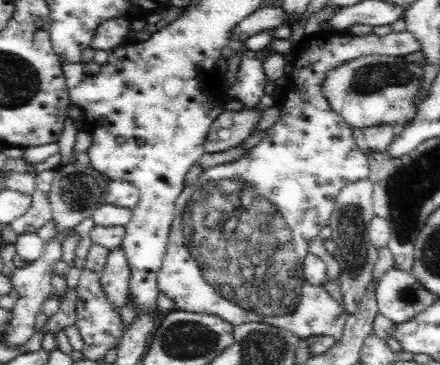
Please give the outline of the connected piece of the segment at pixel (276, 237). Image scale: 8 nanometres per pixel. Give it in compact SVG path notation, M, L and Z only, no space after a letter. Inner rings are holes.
M317 30L311 36L305 35L293 46L293 50L294 60L292 61L292 72L289 78L294 80L294 89L290 89L289 93L282 92L282 99L280 101L282 116L267 130L266 137L248 149L247 154L238 159L238 161L231 161L230 163L215 165L214 167L205 169L196 181L186 184L178 196L175 204L175 216L170 227L168 241L166 241L166 251L164 251L164 257L162 257L160 263L160 271L157 275L157 284L159 291L166 294L166 297L169 297L173 301L174 307L178 311L218 316L222 320L230 322L233 326L242 325L250 321L259 321L260 323L269 323L274 327L288 329L294 335L301 337L302 340L310 337L310 335L322 335L330 336L337 342L342 339L347 313L344 311L341 303L334 300L322 286L308 283L308 280L303 277L300 263L308 255L308 241L310 241L310 237L318 236L320 229L329 224L328 219L330 219L335 207L335 197L338 195L338 191L352 181L369 177L370 166L366 153L358 148L354 138L352 138L350 126L342 116L332 109L332 106L328 103L326 97L324 97L322 84L326 81L326 77L328 77L330 71L334 71L334 69L338 69L338 67L342 67L342 65L346 65L346 63L356 60L358 57L366 55L401 57L402 55L408 55L408 53L420 50L420 44L414 37L414 34L411 34L408 30L389 32L386 35L380 36L371 32L368 35L358 37L346 36L344 32L339 31L323 33Z

